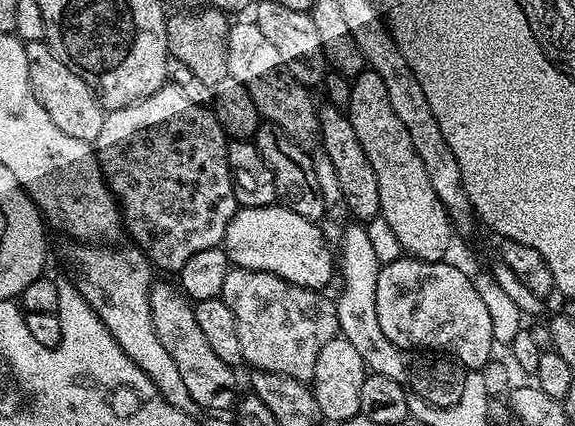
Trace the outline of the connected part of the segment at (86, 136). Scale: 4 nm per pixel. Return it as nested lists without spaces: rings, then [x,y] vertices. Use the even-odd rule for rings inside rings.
[[[44,41],[26,43],[25,52],[27,53],[27,73],[31,77],[33,96],[35,101],[39,101],[39,105],[43,105],[43,109],[47,109],[47,117],[51,117],[51,121],[55,121],[55,125],[59,129],[63,129],[63,133],[67,133],[67,137],[79,137],[79,141],[84,143],[93,143],[97,140],[99,129],[103,129],[106,112],[101,110],[99,101],[87,85],[87,81],[83,81],[83,77],[79,77],[79,73],[75,73],[67,65],[63,65],[63,61],[59,61],[59,57],[55,57],[55,53]]]

